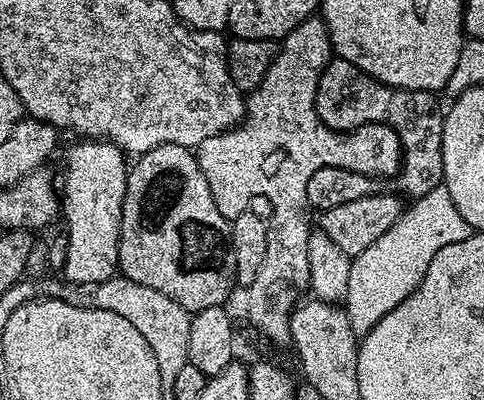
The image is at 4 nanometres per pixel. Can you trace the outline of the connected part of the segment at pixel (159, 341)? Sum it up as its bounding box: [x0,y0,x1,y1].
[73,276,190,376]

